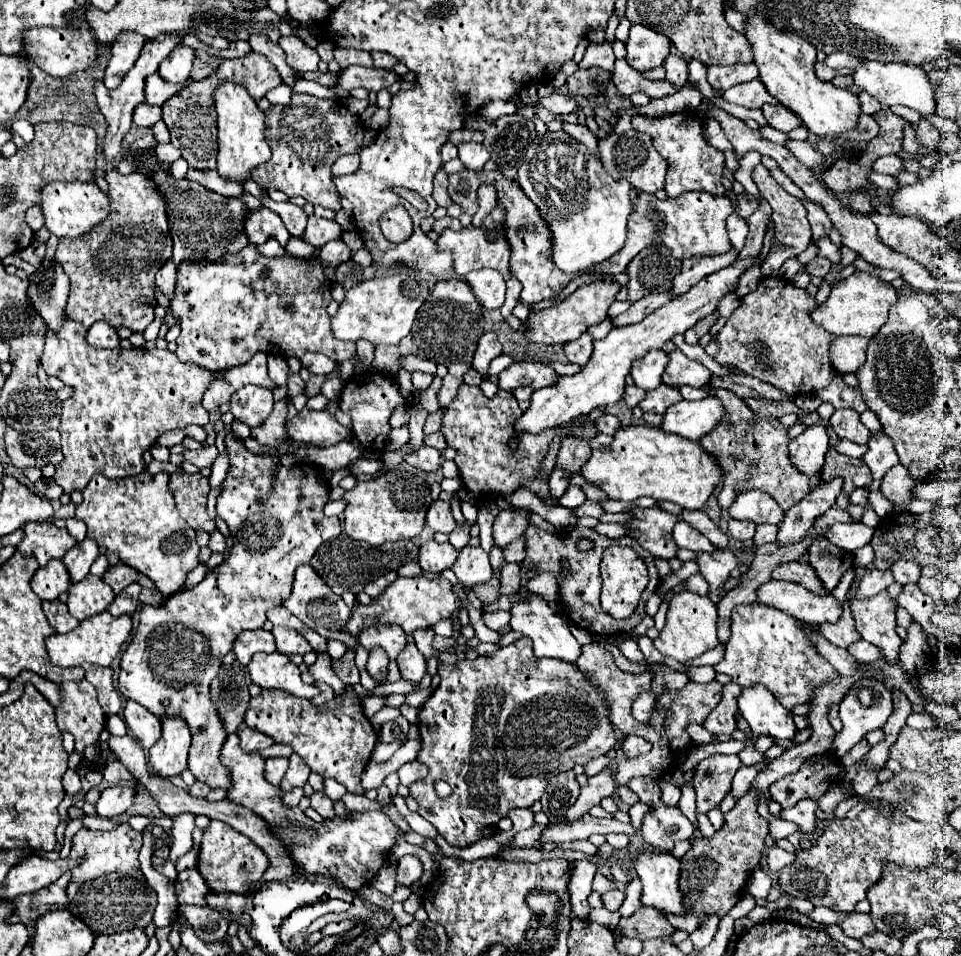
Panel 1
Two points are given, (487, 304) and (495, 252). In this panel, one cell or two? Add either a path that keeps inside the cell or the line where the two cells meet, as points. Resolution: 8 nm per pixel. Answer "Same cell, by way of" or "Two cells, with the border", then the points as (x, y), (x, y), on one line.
Two cells, with the border (465, 276), (472, 270), (484, 268), (500, 272), (507, 286), (505, 302), (500, 309)

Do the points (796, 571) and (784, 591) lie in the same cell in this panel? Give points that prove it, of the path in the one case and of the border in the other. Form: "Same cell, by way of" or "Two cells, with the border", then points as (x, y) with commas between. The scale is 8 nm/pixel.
Two cells, with the border (771, 579), (787, 580), (800, 584), (800, 586), (804, 586), (804, 588), (817, 595), (829, 593)

